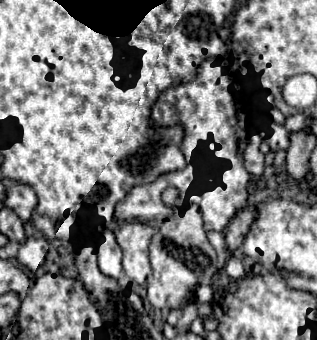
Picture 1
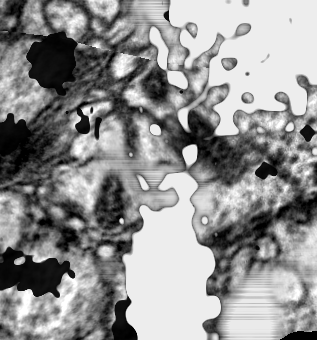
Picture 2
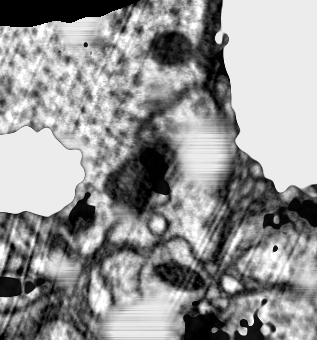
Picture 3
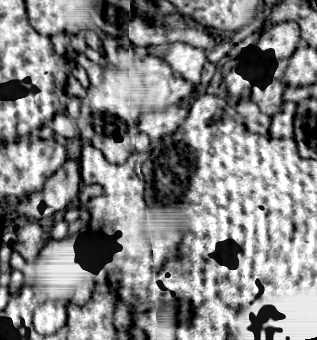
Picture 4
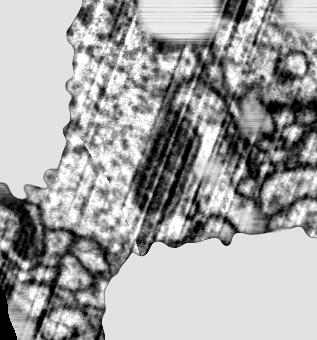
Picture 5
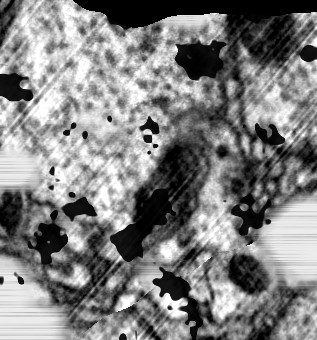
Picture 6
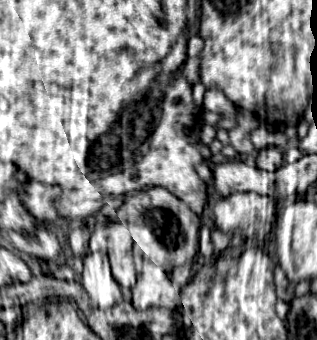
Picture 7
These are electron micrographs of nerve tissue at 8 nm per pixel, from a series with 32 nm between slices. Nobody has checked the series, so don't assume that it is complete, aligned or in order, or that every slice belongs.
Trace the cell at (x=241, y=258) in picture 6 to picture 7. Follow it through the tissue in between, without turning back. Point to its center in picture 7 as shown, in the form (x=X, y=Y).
(x=160, y=228)

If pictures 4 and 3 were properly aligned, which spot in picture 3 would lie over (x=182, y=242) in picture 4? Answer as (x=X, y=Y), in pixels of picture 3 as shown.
(x=153, y=114)

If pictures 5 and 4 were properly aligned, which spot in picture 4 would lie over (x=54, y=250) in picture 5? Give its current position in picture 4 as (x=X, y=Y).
(x=280, y=117)

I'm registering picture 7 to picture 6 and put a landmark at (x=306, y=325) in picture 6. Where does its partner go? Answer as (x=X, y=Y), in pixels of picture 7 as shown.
(x=206, y=299)

